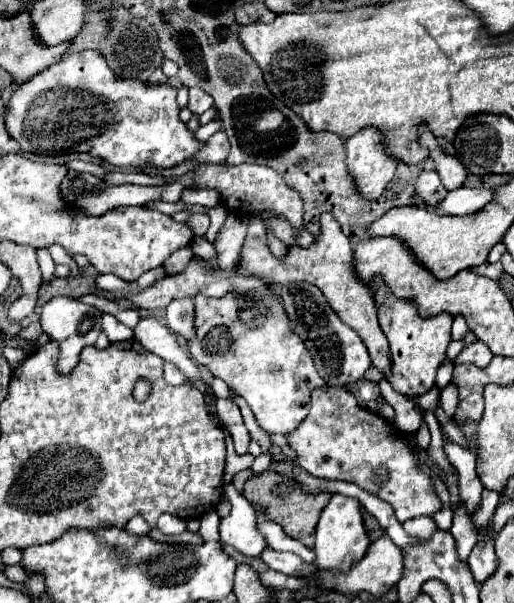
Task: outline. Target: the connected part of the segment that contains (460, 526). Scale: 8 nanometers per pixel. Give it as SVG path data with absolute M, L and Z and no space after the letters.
M458 502L456 510L454 510L454 524L450 528L454 540L458 542L458 556L460 560L468 560L468 554L472 550L472 546L478 540L478 532L472 524L472 514L466 512L466 506L462 506L462 502Z

